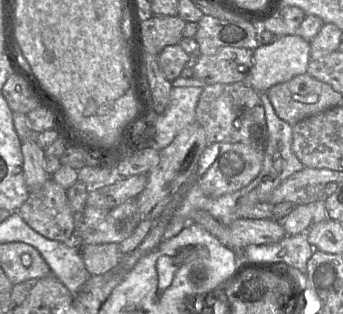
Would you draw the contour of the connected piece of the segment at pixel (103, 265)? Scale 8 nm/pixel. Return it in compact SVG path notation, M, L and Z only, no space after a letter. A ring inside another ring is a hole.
M117 243L81 245L84 264L91 276L112 272L121 261Z

